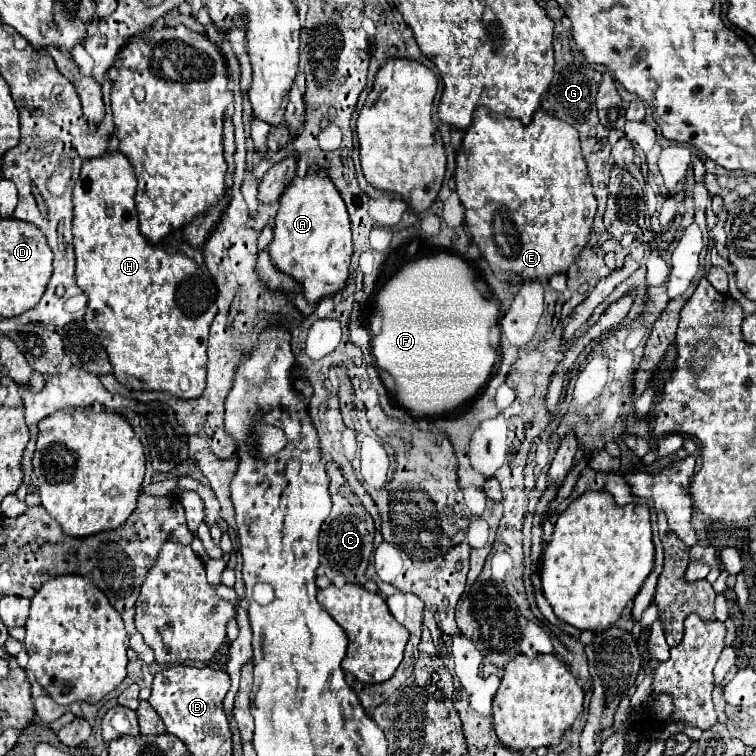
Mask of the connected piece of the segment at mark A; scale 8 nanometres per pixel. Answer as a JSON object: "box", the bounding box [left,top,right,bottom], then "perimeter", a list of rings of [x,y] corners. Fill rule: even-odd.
{"box":[268,168,352,302],"perimeter":[[[326,168],[306,172],[306,176],[294,176],[286,186],[278,202],[274,240],[268,250],[276,268],[304,284],[308,302],[320,302],[344,286],[352,256],[350,218],[340,192],[328,180]]]}

